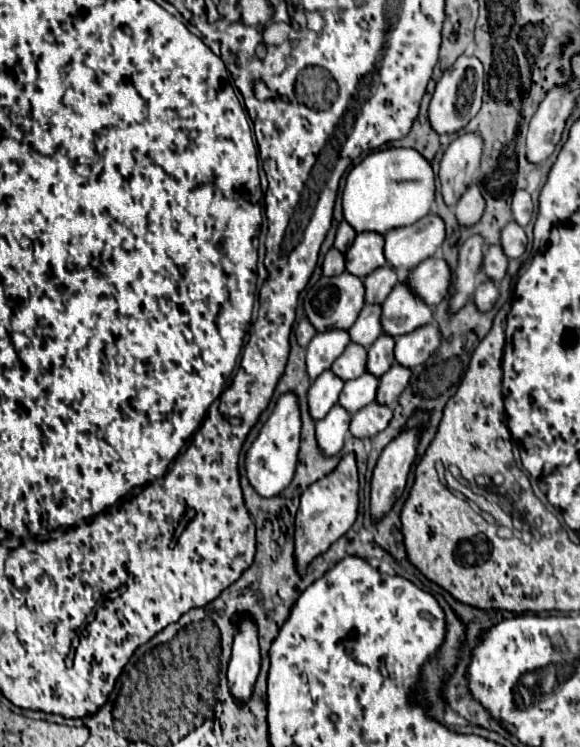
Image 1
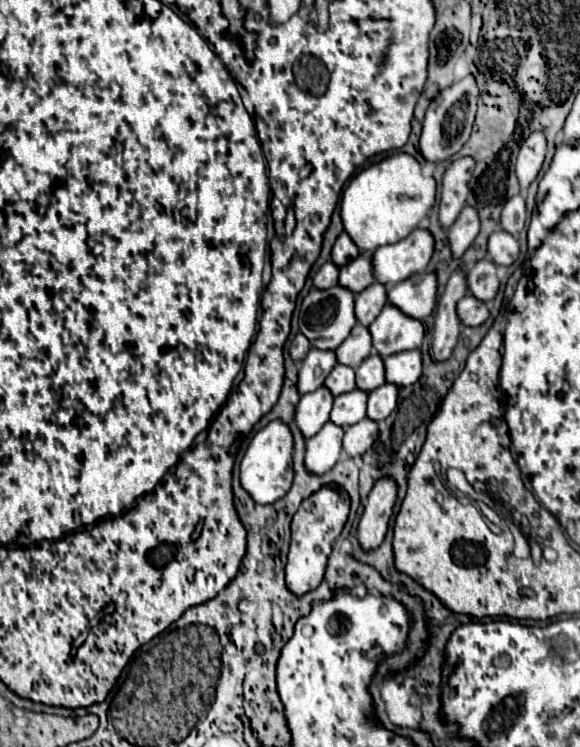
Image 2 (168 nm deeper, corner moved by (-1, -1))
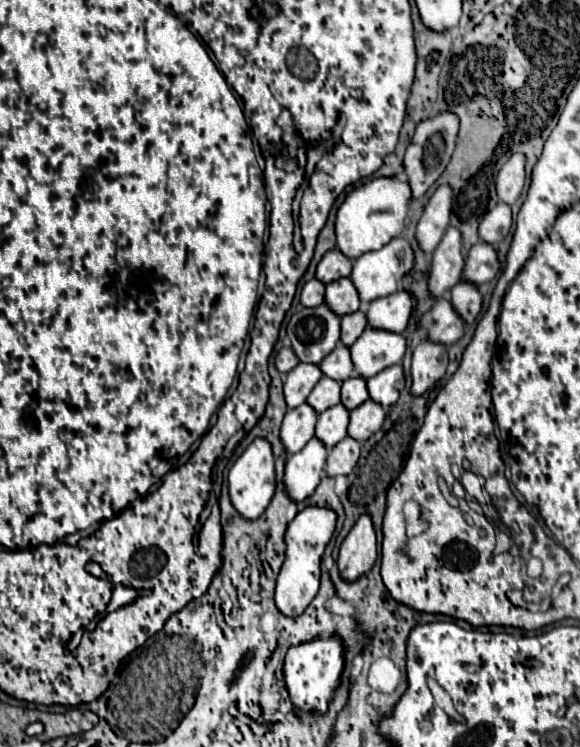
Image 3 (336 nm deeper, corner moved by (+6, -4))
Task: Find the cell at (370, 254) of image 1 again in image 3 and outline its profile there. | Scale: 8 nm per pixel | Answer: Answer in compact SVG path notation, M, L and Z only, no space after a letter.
M341 278L339 282L331 282L325 286L325 304L337 314L353 314L359 310L359 296L355 294L355 286L351 286L349 278Z

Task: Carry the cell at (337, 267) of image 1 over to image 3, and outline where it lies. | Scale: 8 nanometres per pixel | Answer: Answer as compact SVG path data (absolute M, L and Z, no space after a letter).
M313 278L313 280L309 280L309 282L303 286L301 296L299 296L299 302L301 302L305 308L315 308L315 306L323 304L323 290L325 290L325 286L323 286L317 278Z

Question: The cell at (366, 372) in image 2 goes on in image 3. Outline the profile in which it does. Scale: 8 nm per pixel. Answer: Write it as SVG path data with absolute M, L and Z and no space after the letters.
M349 378L341 384L341 404L347 410L353 410L357 406L361 406L365 400L369 398L367 394L367 386L363 382L363 378Z

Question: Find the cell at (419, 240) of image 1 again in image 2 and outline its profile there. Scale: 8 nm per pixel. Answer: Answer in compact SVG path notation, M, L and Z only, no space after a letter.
M414 229L406 239L378 247L374 251L374 277L380 283L394 285L426 269L434 253L434 237L428 229Z

